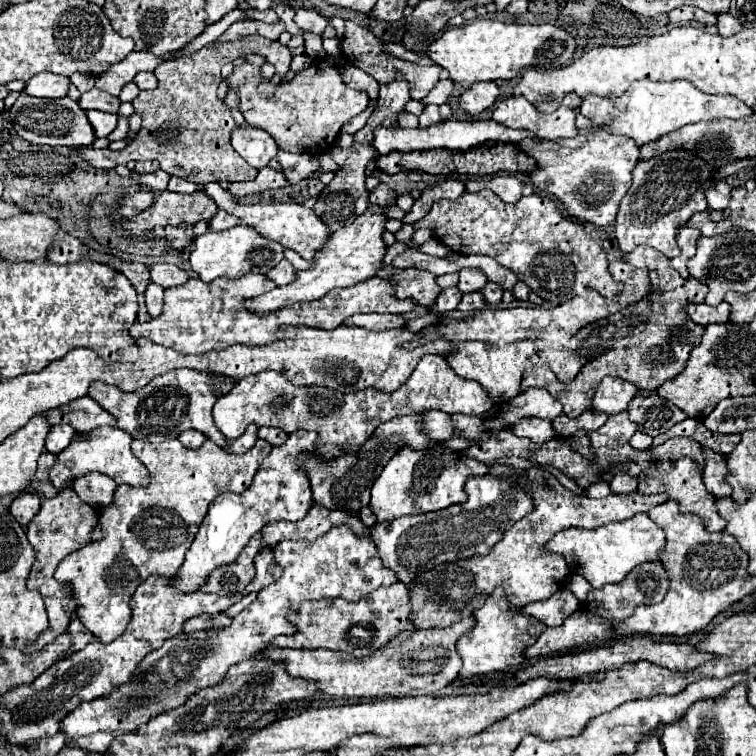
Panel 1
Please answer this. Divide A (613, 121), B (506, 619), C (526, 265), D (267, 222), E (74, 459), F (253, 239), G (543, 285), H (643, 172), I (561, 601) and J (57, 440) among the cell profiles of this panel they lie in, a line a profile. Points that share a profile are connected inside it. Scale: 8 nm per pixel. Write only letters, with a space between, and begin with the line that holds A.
A
B
C G
D
E
F
H
I
J

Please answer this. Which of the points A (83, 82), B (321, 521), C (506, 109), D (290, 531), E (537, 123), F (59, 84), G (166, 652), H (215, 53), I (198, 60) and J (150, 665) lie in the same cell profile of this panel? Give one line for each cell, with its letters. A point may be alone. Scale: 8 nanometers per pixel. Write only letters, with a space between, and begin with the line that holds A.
A
B D
C E
F
G J
H I

